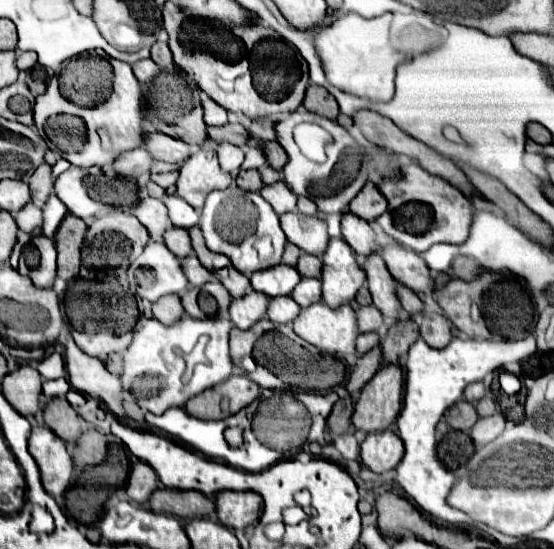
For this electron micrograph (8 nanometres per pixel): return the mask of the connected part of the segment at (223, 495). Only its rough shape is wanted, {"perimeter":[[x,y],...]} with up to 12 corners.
{"perimeter":[[224,490],[214,496],[222,526],[244,530],[256,524],[262,496]]}

